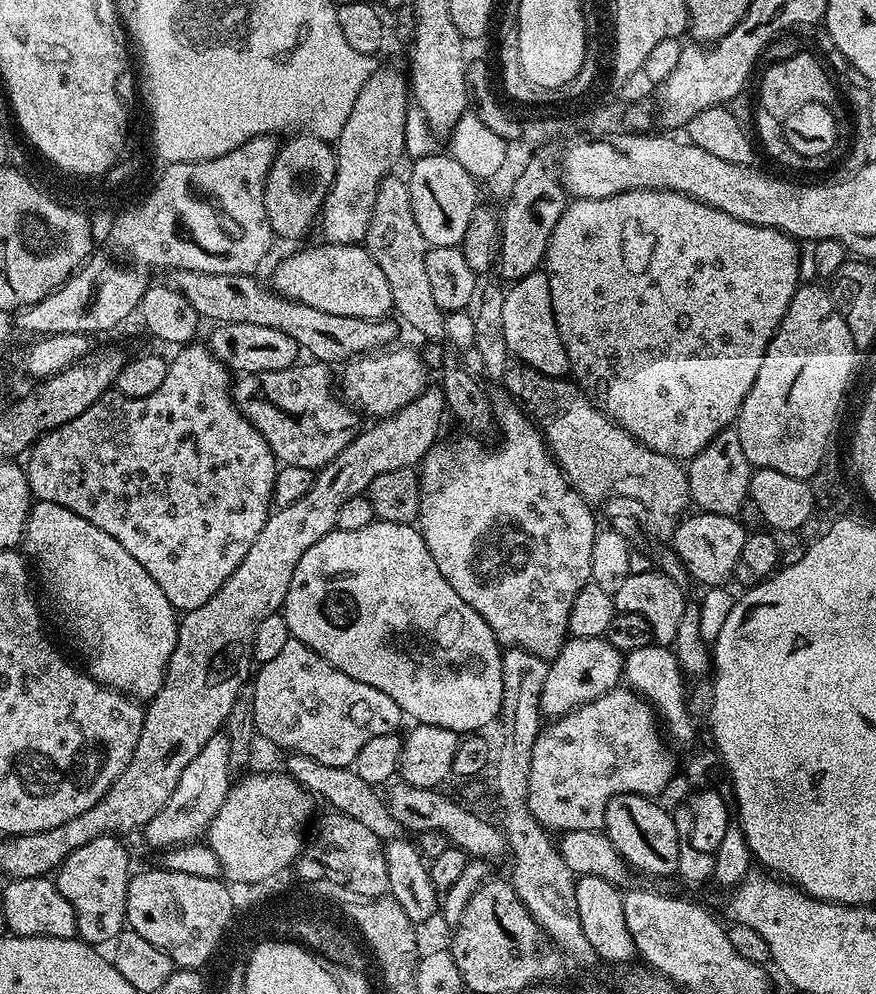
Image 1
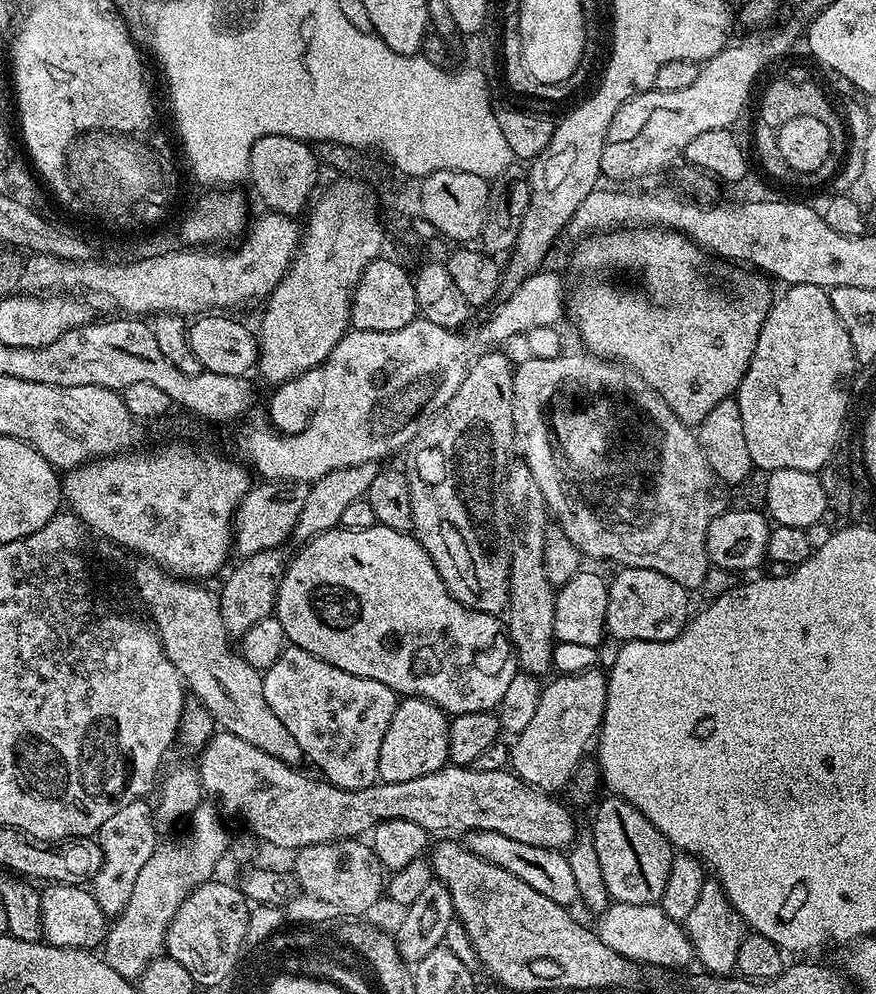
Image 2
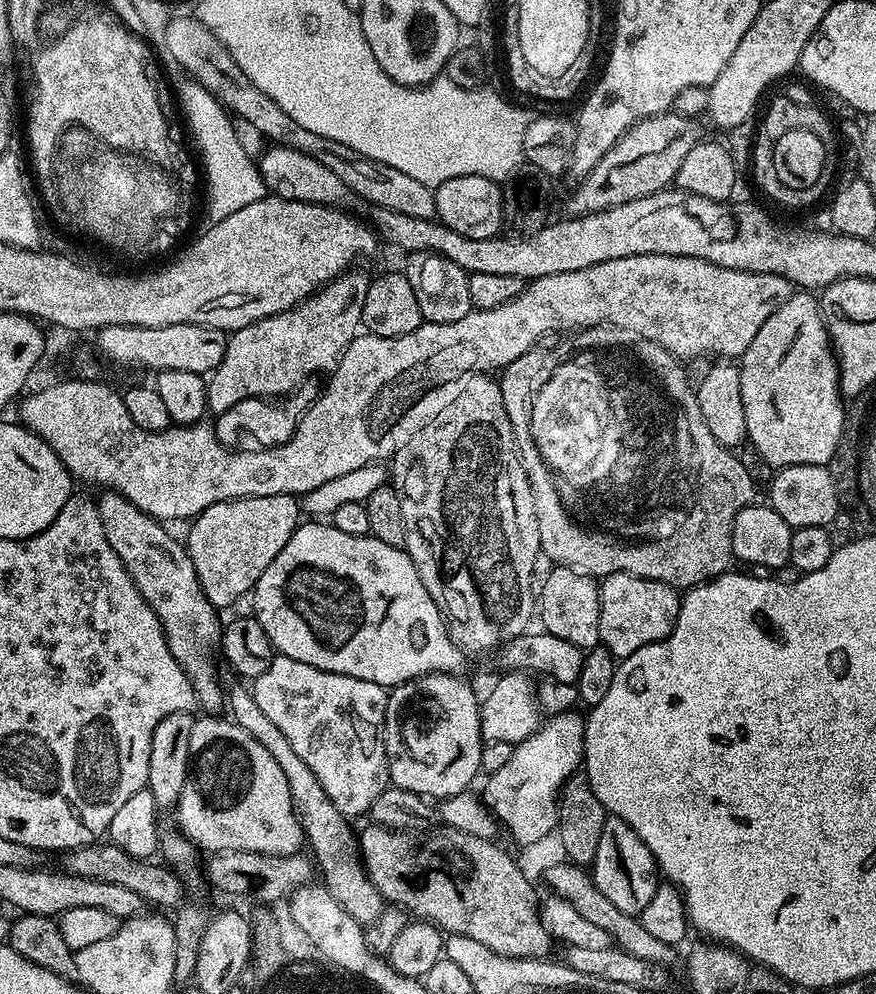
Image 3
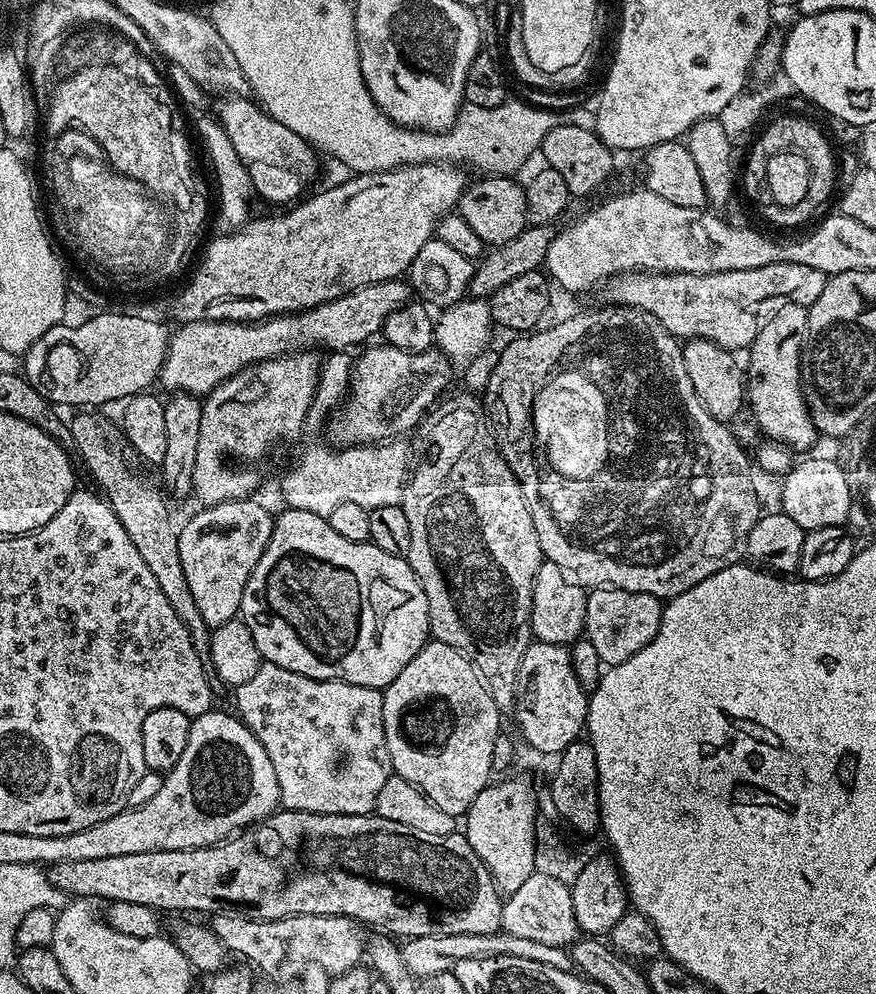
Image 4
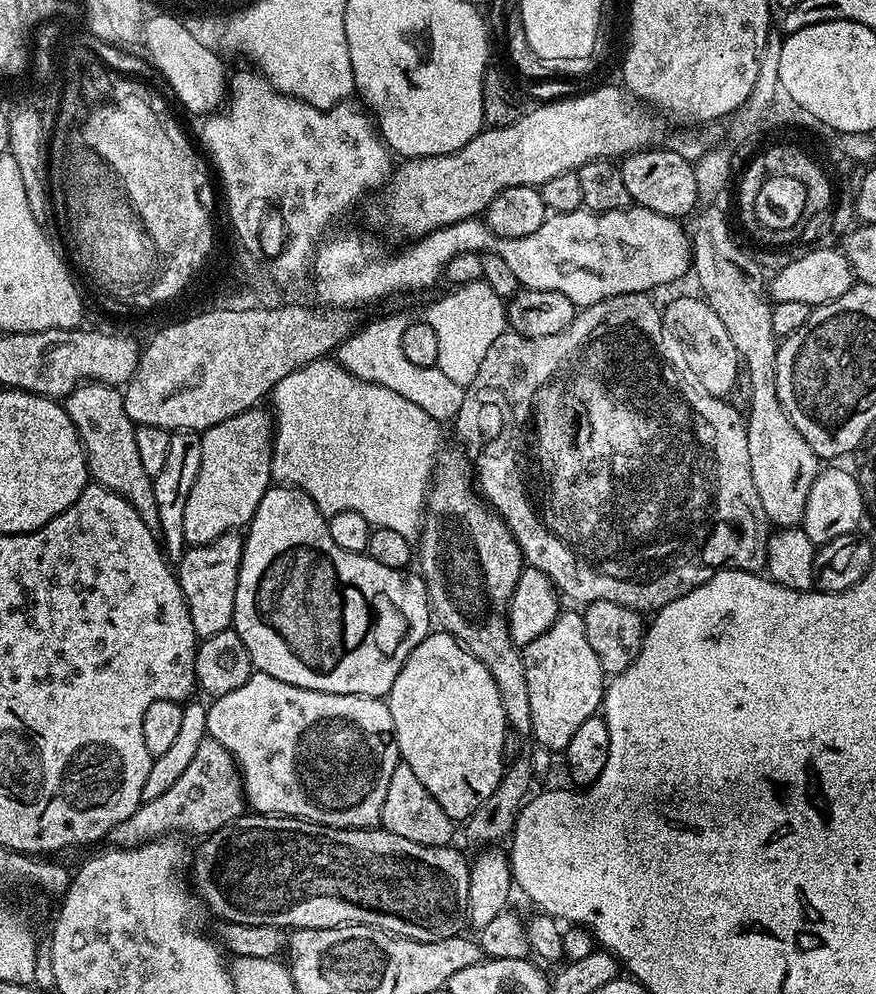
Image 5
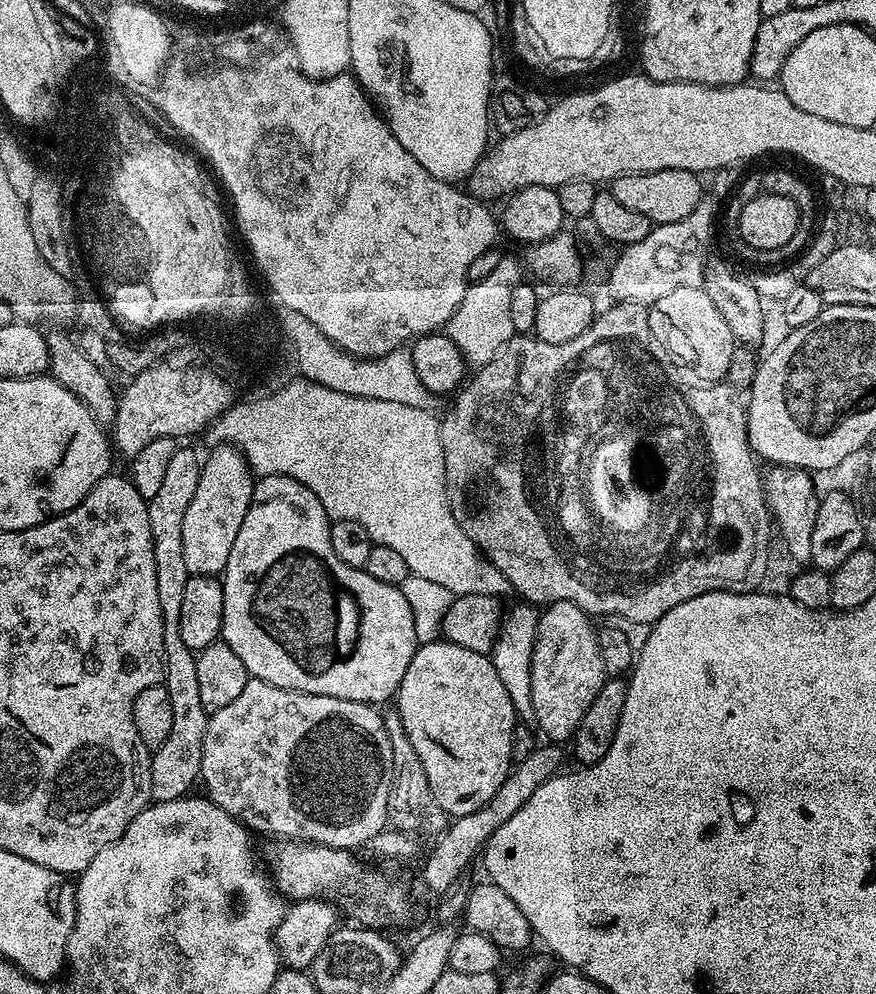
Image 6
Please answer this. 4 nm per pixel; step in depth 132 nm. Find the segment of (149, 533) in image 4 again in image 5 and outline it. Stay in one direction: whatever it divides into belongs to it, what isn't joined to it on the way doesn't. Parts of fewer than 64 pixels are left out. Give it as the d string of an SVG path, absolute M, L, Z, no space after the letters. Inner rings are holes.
M85 382L79 384L69 396L63 397L62 403L70 422L74 422L76 432L80 436L84 454L88 458L89 477L95 483L101 484L103 488L108 488L111 492L116 492L122 498L126 498L126 502L130 502L130 506L134 506L134 510L138 510L138 518L142 518L142 522L146 522L148 528L159 529L158 502L154 502L154 486L152 485L154 478L150 474L146 474L146 470L142 467L142 461L138 454L138 442L134 442L137 425L133 424L130 414L126 414L123 391L111 384Z

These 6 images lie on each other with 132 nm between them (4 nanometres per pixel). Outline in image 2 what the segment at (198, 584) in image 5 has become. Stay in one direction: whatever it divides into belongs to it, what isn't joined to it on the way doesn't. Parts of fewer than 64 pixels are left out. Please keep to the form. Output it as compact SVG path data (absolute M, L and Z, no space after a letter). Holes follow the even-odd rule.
M269 480L249 487L248 493L236 507L234 548L241 557L253 556L267 548L280 548L287 536L293 535L302 505L306 502L309 485L299 480Z

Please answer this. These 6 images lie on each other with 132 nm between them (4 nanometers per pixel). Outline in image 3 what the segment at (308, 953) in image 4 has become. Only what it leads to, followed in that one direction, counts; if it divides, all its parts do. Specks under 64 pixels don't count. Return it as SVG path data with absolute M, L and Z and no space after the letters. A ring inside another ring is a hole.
M114 843L83 844L81 848L65 851L63 856L63 867L67 871L74 872L82 878L90 878L98 882L115 882L118 886L127 886L128 889L134 890L134 894L141 896L149 905L157 904L160 908L173 907L172 909L175 909L185 899L183 896L186 895L186 889L183 881L171 868L160 862L152 864L156 862L151 859L139 860L134 858L123 852Z

